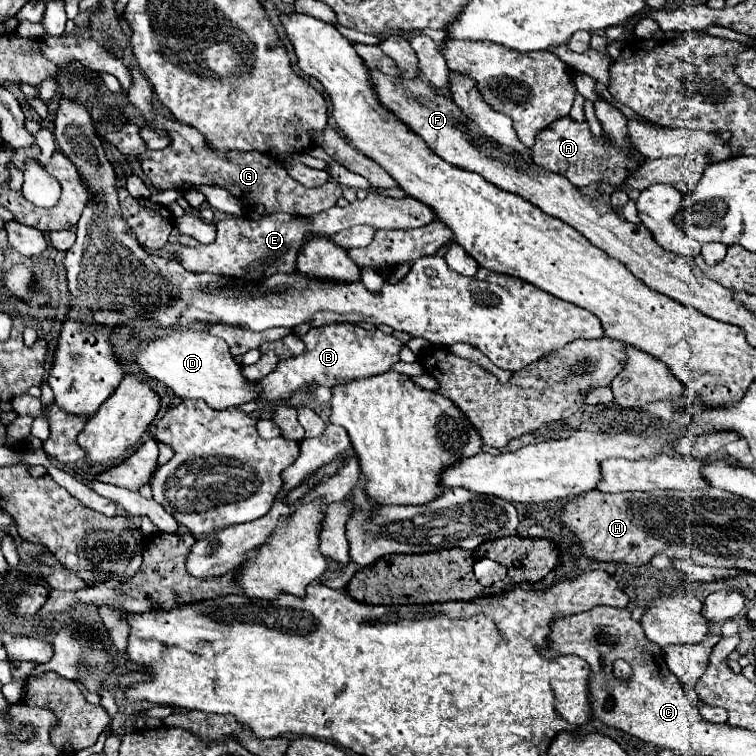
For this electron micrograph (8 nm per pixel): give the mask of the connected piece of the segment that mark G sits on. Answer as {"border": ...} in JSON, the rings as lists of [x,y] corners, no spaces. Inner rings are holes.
{"border":[[[136,69],[130,71],[134,75],[134,85],[128,91],[128,101],[140,109],[142,117],[150,127],[154,127],[154,123],[160,123],[160,127],[170,135],[170,145],[166,149],[144,151],[138,155],[138,163],[154,189],[160,191],[174,187],[186,191],[196,185],[216,185],[230,191],[236,199],[242,201],[246,209],[262,205],[266,213],[284,211],[292,215],[312,215],[336,205],[336,201],[340,199],[342,189],[332,179],[326,185],[310,189],[292,179],[280,163],[274,163],[274,159],[264,159],[262,155],[214,155],[212,151],[206,151],[206,147],[202,147],[202,135],[198,135],[198,131],[186,127],[184,123],[176,123],[174,119],[164,117],[154,109],[150,83]]]}

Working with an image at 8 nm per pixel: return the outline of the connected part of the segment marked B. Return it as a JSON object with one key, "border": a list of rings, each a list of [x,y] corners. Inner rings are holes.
{"border":[[[330,323],[326,327],[314,327],[306,335],[302,335],[302,341],[306,341],[308,353],[298,355],[294,359],[278,361],[276,369],[256,383],[260,391],[256,401],[284,399],[286,405],[292,405],[292,407],[298,407],[298,405],[312,407],[314,395],[308,391],[310,387],[314,385],[336,387],[342,383],[382,375],[390,371],[390,367],[396,361],[400,361],[398,351],[402,347],[402,341],[398,341],[394,335],[386,335],[378,329],[364,329],[352,323]]]}

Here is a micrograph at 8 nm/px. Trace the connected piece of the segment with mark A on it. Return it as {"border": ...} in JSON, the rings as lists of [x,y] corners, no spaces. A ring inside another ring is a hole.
{"border":[[[572,117],[556,119],[554,123],[550,123],[550,127],[546,127],[546,131],[540,131],[532,155],[534,163],[544,167],[546,171],[564,175],[576,187],[586,187],[600,181],[622,185],[630,171],[634,171],[634,167],[644,161],[642,155],[636,155],[636,159],[628,159],[628,155],[614,149],[606,137],[592,137],[588,123],[576,123]]]}

